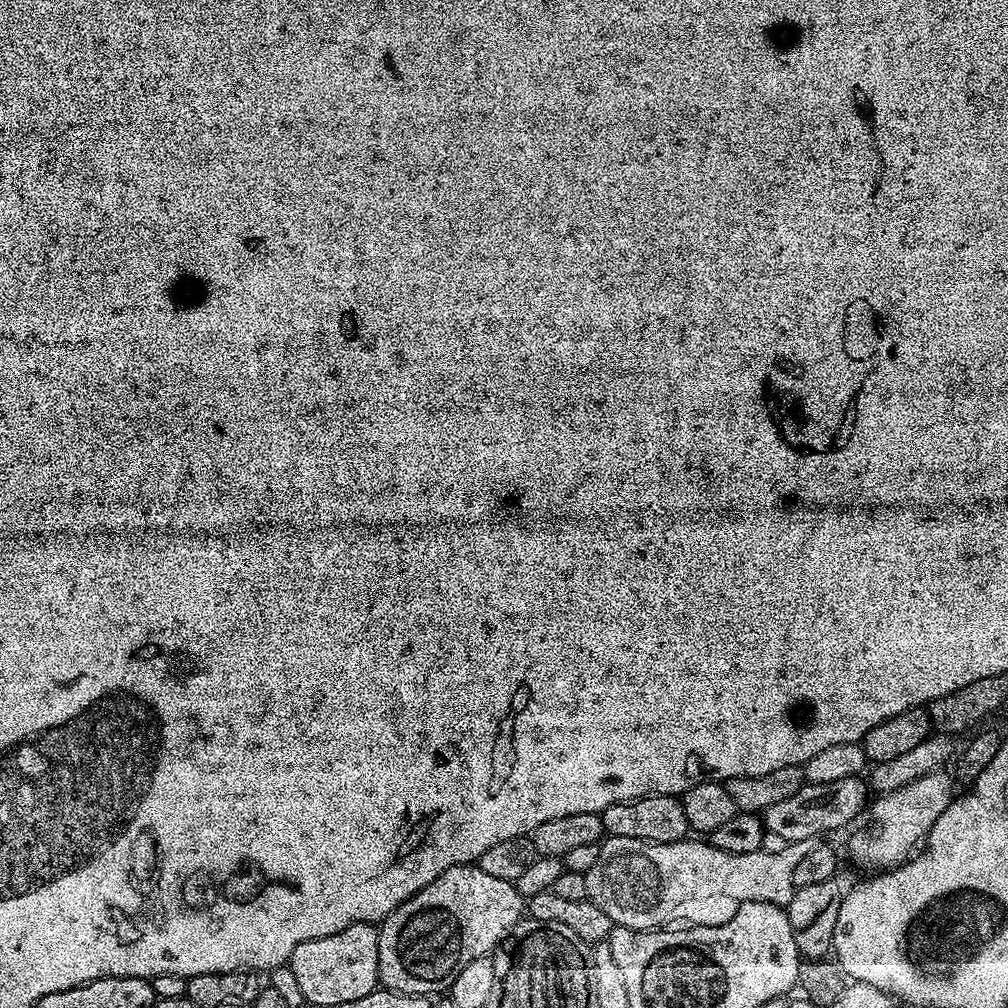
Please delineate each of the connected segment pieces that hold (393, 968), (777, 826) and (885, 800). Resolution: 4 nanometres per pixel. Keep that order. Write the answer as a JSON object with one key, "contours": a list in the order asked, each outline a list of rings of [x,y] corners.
{"contours":[[[[459,864],[450,870],[446,870],[438,878],[434,878],[434,882],[430,882],[430,886],[426,886],[422,890],[418,890],[418,894],[414,894],[406,902],[402,902],[394,911],[378,924],[378,974],[380,975],[380,984],[389,992],[401,992],[403,996],[428,996],[432,992],[440,992],[451,989],[454,978],[458,978],[458,974],[462,974],[462,970],[466,966],[470,966],[470,962],[474,962],[474,958],[482,958],[489,955],[495,949],[496,945],[511,932],[515,924],[519,924],[526,912],[526,900],[515,883],[502,878],[494,878],[490,874],[485,874],[476,864]]],[[[860,776],[842,778],[842,782],[830,782],[829,784],[805,783],[798,790],[798,794],[785,798],[775,806],[770,806],[762,813],[765,829],[790,842],[793,840],[812,840],[820,838],[823,832],[832,832],[843,824],[848,824],[860,811],[865,811],[869,803],[870,788],[867,783],[863,784]]],[[[941,770],[926,774],[893,792],[877,795],[870,804],[872,821],[848,840],[848,852],[853,862],[875,869],[877,866],[892,866],[911,857],[927,841],[928,831],[938,818],[942,818],[942,810],[946,810],[954,799],[952,780],[951,771]]]]}

